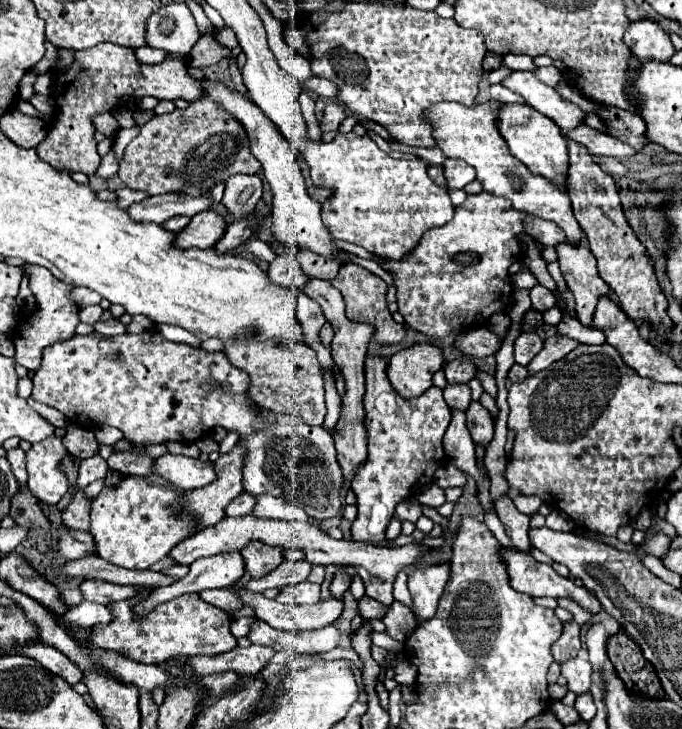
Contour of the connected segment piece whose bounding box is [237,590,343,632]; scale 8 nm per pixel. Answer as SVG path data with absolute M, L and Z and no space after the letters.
M237 590L245 606L255 608L255 616L265 620L275 630L315 630L329 626L343 612L343 602L325 600L307 606L287 606L277 600L269 600L263 594L249 594L247 590Z

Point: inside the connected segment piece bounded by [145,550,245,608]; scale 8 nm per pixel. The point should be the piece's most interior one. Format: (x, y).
(218, 571)

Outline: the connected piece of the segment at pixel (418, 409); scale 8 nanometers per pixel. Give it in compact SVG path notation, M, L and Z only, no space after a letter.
M365 360L365 430L367 430L367 462L357 472L351 488L357 496L357 520L351 526L351 542L367 542L379 546L385 540L385 528L393 518L393 510L399 502L411 498L419 486L433 482L435 472L445 466L443 434L451 422L451 408L443 400L443 392L431 386L425 394L413 400L397 396L397 410L389 416L375 408L375 398L381 392L393 392L387 380L387 360Z

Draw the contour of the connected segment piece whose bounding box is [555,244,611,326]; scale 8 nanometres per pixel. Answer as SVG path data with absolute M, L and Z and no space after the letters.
M557 244L555 250L565 282L575 296L577 320L585 326L591 326L591 314L595 310L597 298L601 294L611 296L609 286L605 286L605 282L601 282L601 276L597 274L597 260L587 246Z

